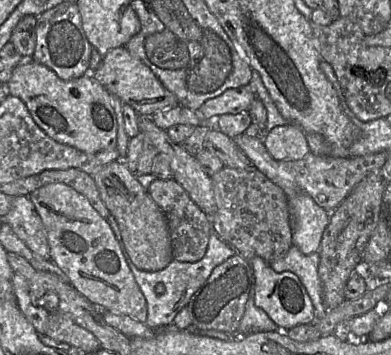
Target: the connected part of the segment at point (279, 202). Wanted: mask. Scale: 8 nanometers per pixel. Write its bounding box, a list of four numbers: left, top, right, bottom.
[211,166,292,264]

